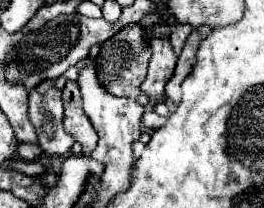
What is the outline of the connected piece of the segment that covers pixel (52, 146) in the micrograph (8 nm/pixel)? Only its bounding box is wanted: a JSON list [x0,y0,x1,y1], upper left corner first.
[29,81,75,155]

